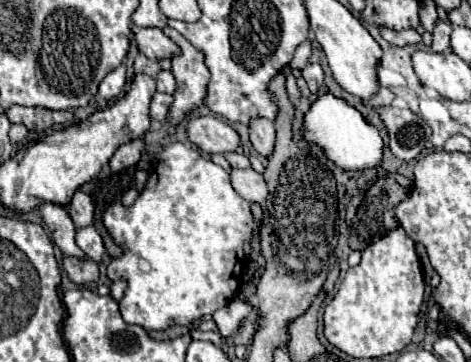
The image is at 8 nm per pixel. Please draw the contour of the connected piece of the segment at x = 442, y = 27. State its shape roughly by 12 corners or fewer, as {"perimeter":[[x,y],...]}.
{"perimeter":[[437,21],[433,31],[435,53],[451,51],[451,25]]}

